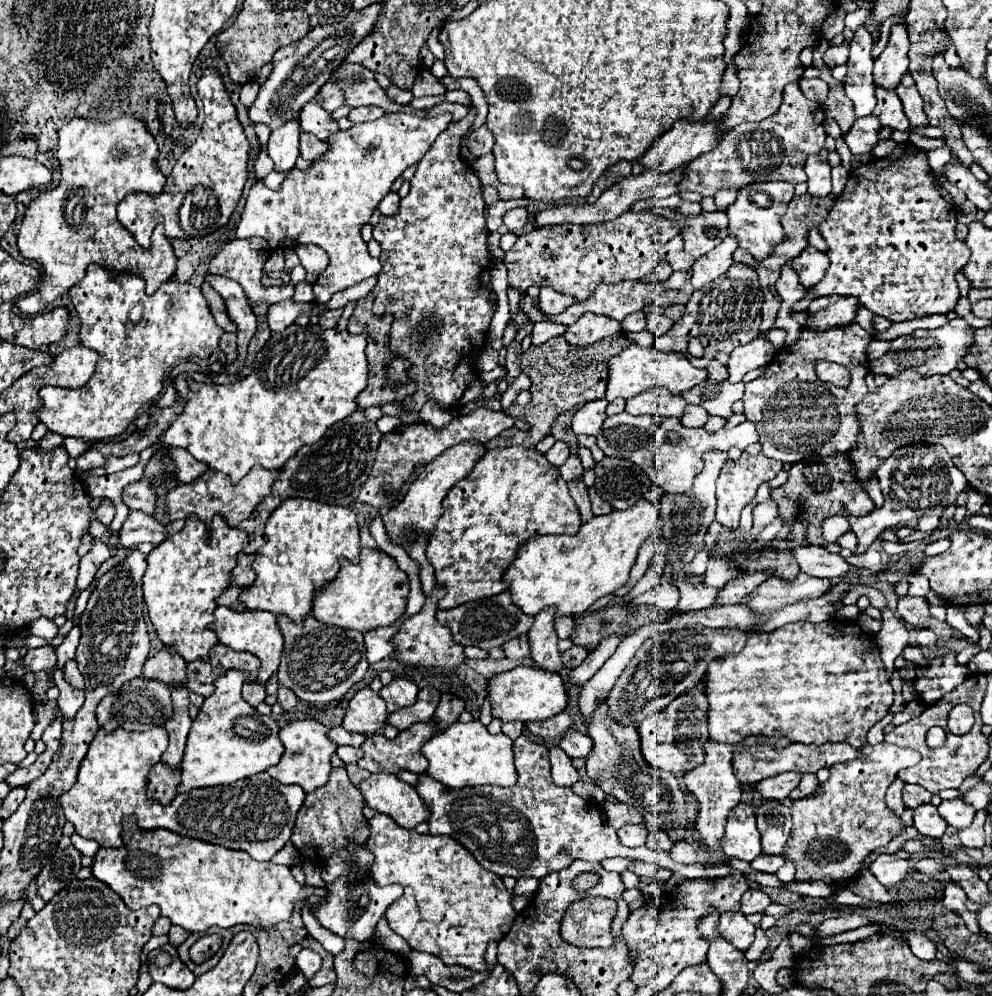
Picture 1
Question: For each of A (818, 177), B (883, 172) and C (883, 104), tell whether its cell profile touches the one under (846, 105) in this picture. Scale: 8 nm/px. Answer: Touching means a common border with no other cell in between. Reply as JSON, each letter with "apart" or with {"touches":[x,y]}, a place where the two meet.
{"A":"apart","B":"apart","C":"apart"}

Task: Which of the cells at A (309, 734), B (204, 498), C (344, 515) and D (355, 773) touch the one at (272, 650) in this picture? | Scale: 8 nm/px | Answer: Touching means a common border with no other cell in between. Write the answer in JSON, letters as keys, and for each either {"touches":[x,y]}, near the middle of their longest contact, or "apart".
{"A":"apart","B":"apart","C":{"touches":[259,610]},"D":"apart"}

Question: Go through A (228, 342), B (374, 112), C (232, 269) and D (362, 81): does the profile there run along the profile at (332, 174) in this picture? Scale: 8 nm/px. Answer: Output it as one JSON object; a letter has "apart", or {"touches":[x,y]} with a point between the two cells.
{"A":"apart","B":{"touches":[370,120]},"C":{"touches":[256,236]},"D":{"touches":[416,115]}}

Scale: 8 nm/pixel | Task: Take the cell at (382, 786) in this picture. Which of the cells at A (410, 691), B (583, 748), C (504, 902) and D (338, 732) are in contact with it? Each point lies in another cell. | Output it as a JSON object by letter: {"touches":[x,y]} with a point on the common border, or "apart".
{"A":"apart","B":"apart","C":{"touches":[395,821]},"D":"apart"}

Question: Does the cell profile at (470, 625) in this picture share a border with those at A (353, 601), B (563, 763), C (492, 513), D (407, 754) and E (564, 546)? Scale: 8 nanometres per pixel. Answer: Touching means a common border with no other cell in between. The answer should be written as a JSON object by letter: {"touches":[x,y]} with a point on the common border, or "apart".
{"A":"apart","B":"apart","C":{"touches":[473,600]},"D":"apart","E":{"touches":[518,606]}}

